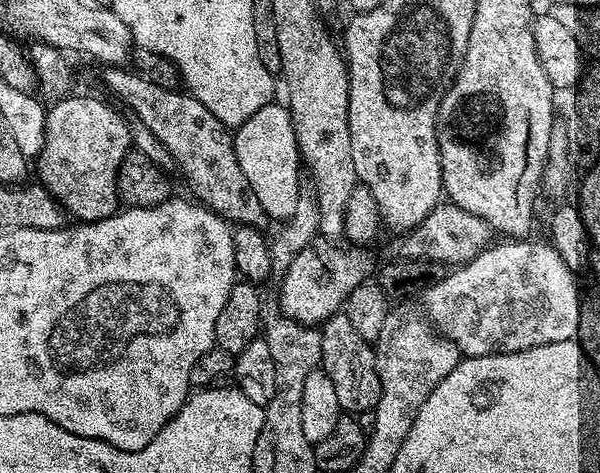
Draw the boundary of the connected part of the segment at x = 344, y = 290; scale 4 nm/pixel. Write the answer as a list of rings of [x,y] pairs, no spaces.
[[[316,238],[310,240],[299,253],[293,258],[293,262],[289,264],[286,272],[282,273],[281,280],[283,286],[279,290],[279,304],[284,316],[288,316],[290,320],[295,320],[299,324],[309,324],[312,326],[322,325],[324,320],[331,319],[336,312],[340,311],[346,305],[347,299],[351,291],[364,283],[368,279],[367,276],[372,275],[373,264],[371,268],[371,256],[359,246],[346,246],[347,248],[338,248],[340,245],[334,240],[326,240],[324,238]]]

